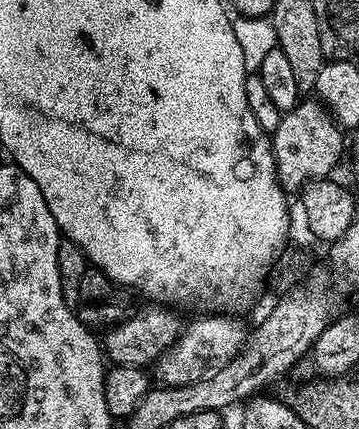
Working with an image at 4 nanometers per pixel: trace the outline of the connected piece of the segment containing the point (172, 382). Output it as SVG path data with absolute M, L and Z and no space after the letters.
M213 313L205 318L209 319L197 319L190 327L188 324L177 336L172 347L159 356L155 364L158 384L166 387L189 385L223 369L223 365L227 365L241 354L241 348L247 338L247 327L245 331L244 325L237 320L240 318L230 317L225 313Z

